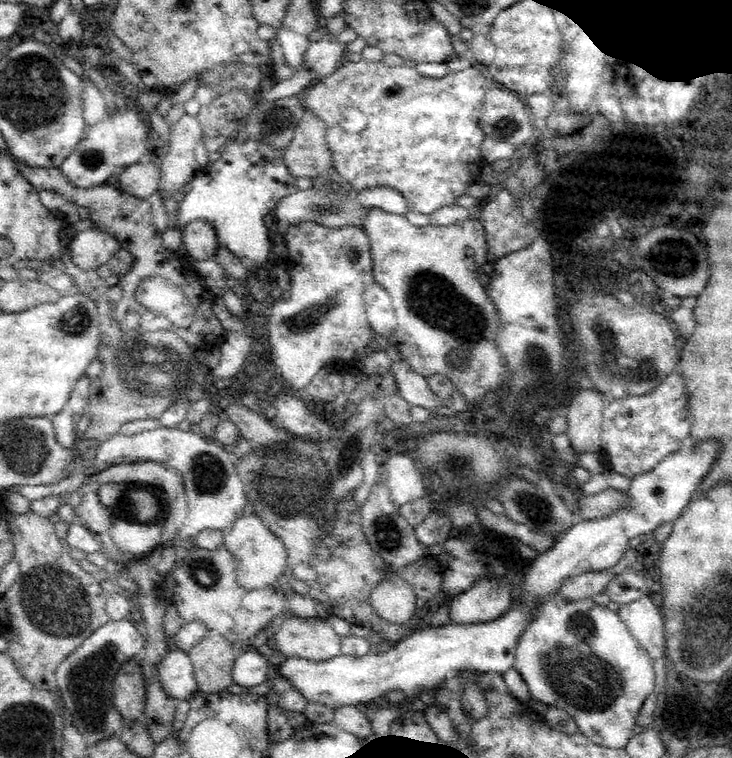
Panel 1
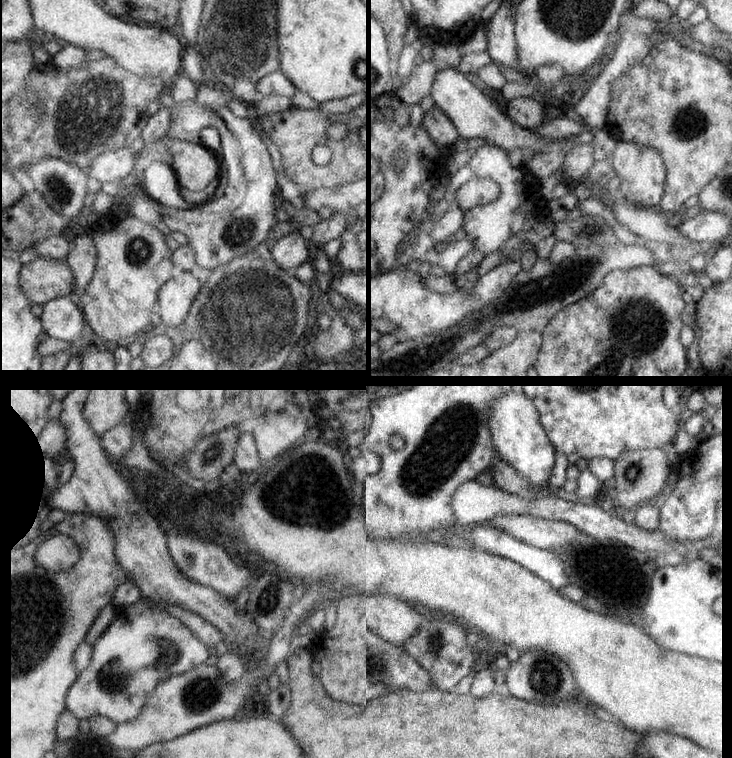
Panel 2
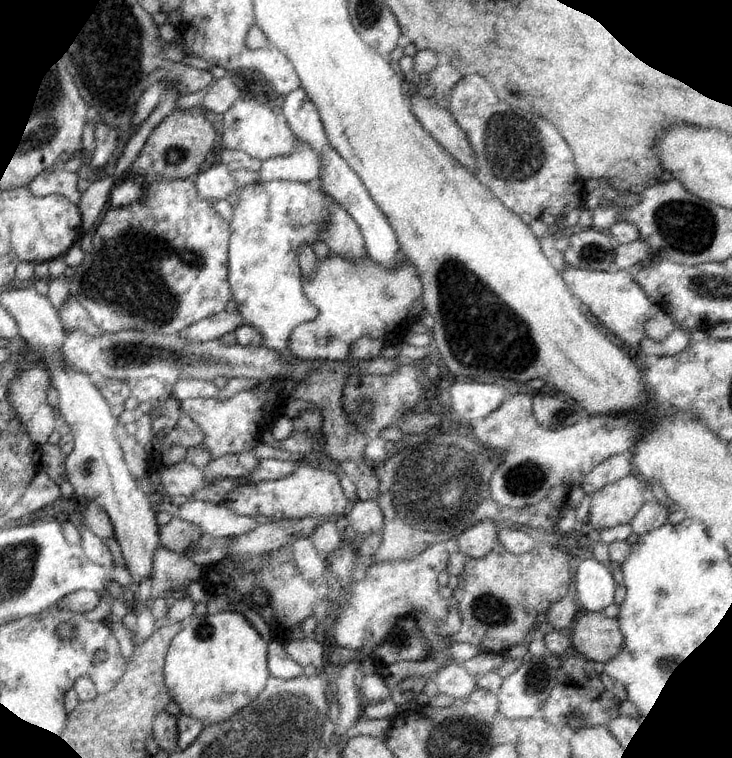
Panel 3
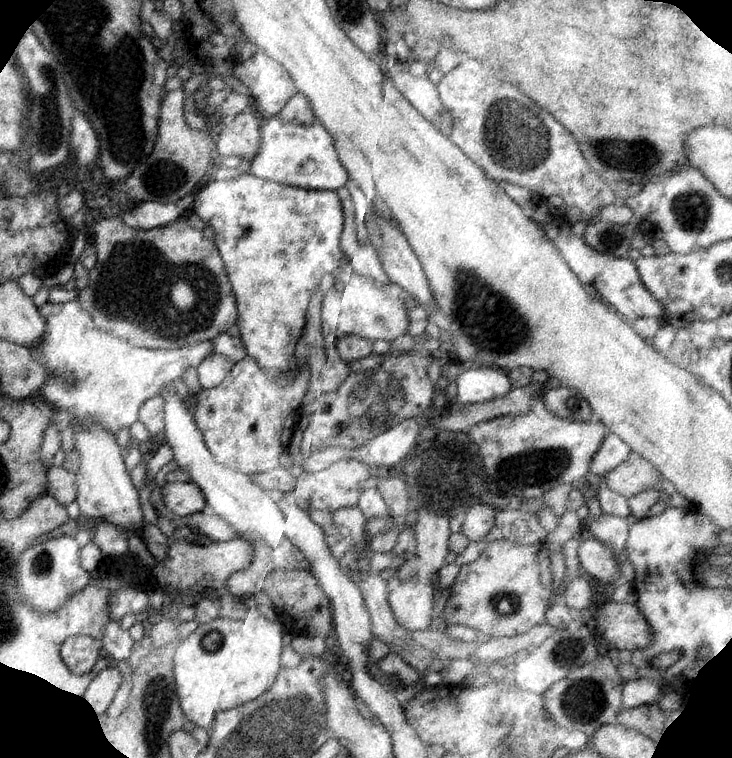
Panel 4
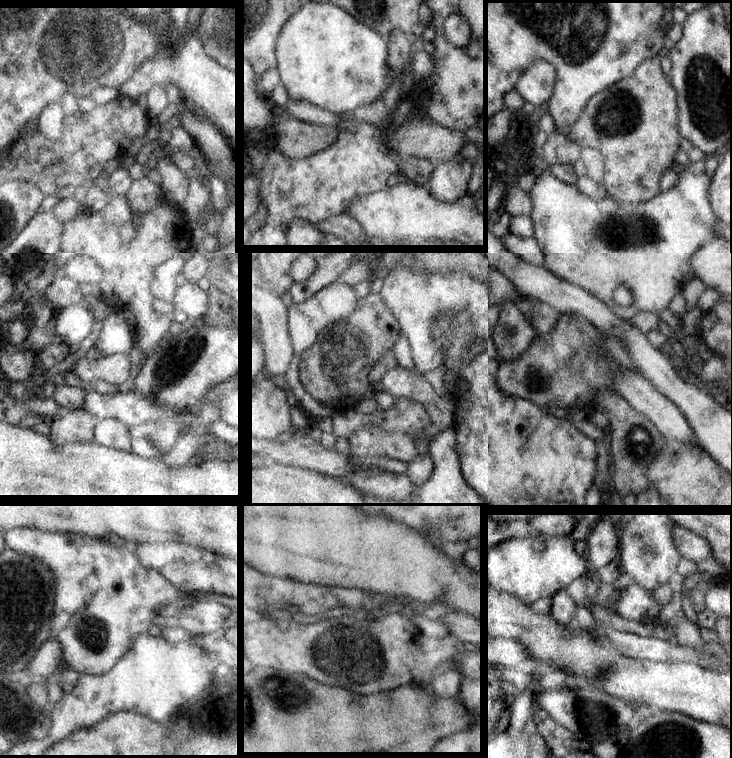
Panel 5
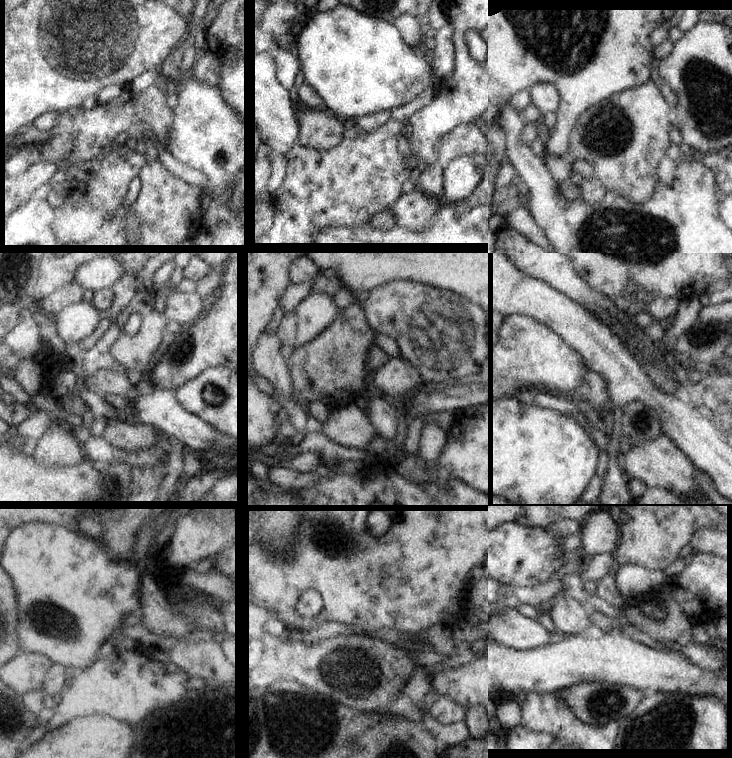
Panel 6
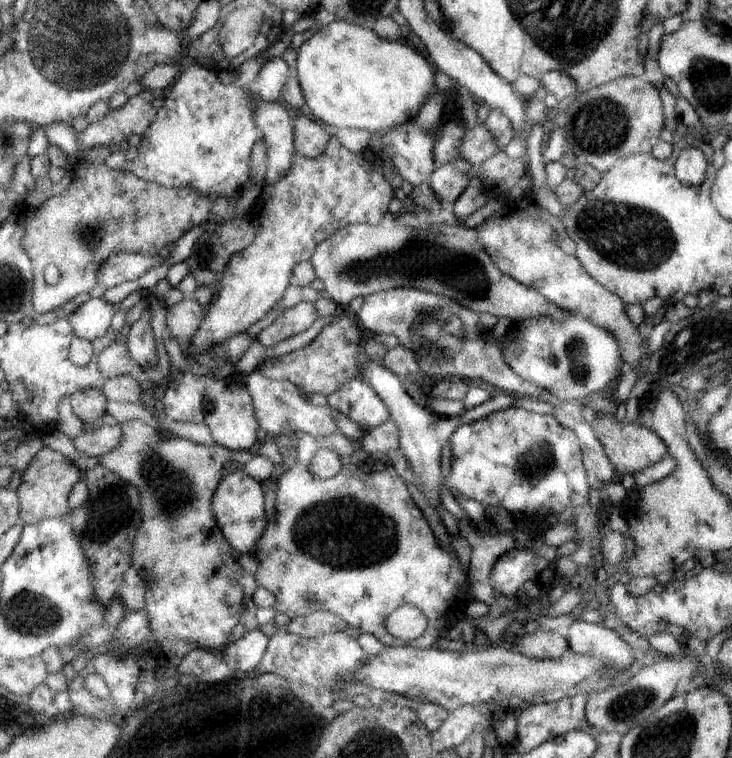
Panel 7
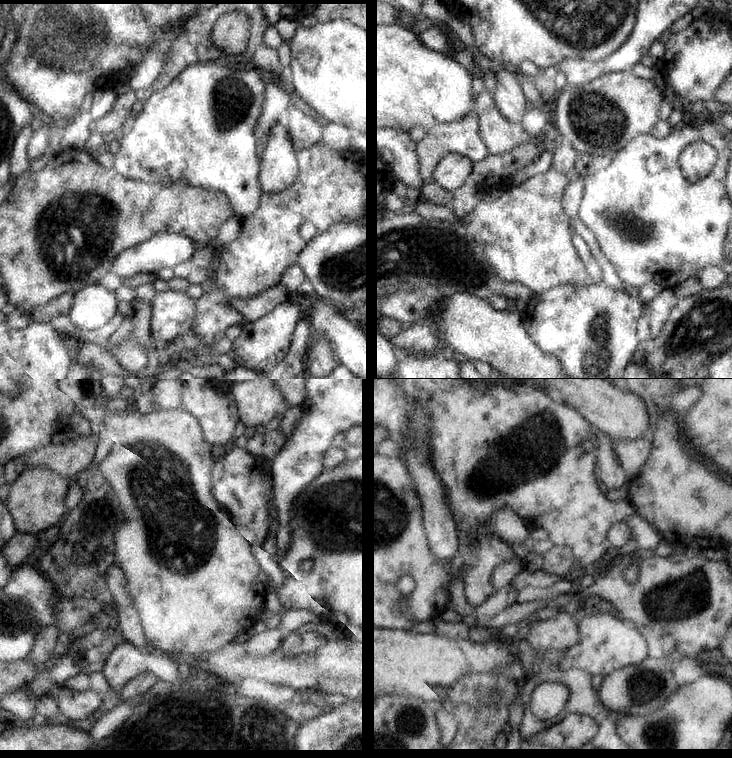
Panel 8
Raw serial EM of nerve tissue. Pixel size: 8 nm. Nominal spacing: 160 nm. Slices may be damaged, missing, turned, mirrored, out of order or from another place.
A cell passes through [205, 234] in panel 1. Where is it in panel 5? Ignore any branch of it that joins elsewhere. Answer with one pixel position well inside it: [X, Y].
[451, 182]

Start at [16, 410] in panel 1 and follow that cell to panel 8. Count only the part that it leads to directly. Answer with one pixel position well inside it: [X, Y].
[382, 75]

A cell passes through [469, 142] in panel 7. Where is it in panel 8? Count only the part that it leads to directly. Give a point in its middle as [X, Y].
[500, 135]

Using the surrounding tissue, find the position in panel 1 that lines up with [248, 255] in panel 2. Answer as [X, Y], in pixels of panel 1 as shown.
[230, 473]

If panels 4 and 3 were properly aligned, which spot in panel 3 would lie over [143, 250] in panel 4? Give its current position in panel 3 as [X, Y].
[150, 234]

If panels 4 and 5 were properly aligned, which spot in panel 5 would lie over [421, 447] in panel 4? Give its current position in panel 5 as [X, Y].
[289, 337]

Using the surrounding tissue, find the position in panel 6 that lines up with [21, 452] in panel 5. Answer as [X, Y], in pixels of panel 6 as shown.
[19, 458]

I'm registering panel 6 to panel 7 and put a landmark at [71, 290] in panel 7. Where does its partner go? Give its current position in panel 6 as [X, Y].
[63, 285]

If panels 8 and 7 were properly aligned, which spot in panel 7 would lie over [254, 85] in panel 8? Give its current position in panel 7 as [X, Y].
[263, 90]

